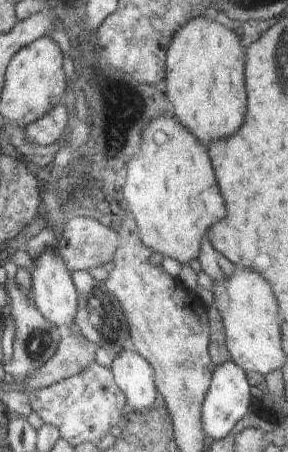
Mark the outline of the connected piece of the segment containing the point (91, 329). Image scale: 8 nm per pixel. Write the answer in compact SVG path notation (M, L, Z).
M76 270L72 272L72 281L78 293L78 305L74 322L82 335L89 342L106 349L111 356L122 352L124 341L130 337L130 331L128 331L128 321L126 321L120 301L106 287L104 281L96 280L90 272Z

